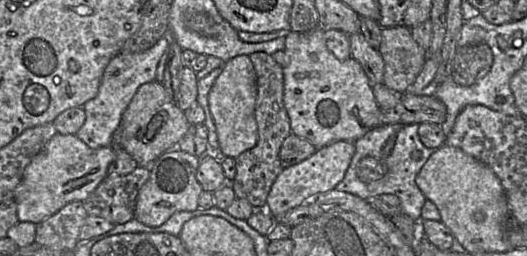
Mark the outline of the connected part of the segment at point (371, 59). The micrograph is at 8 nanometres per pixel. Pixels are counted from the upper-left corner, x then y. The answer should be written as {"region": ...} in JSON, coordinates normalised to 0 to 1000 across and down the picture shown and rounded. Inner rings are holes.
{"region":[[[685,129],[662,137],[666,223],[681,242],[702,324],[727,324],[729,242],[717,195]]]}

